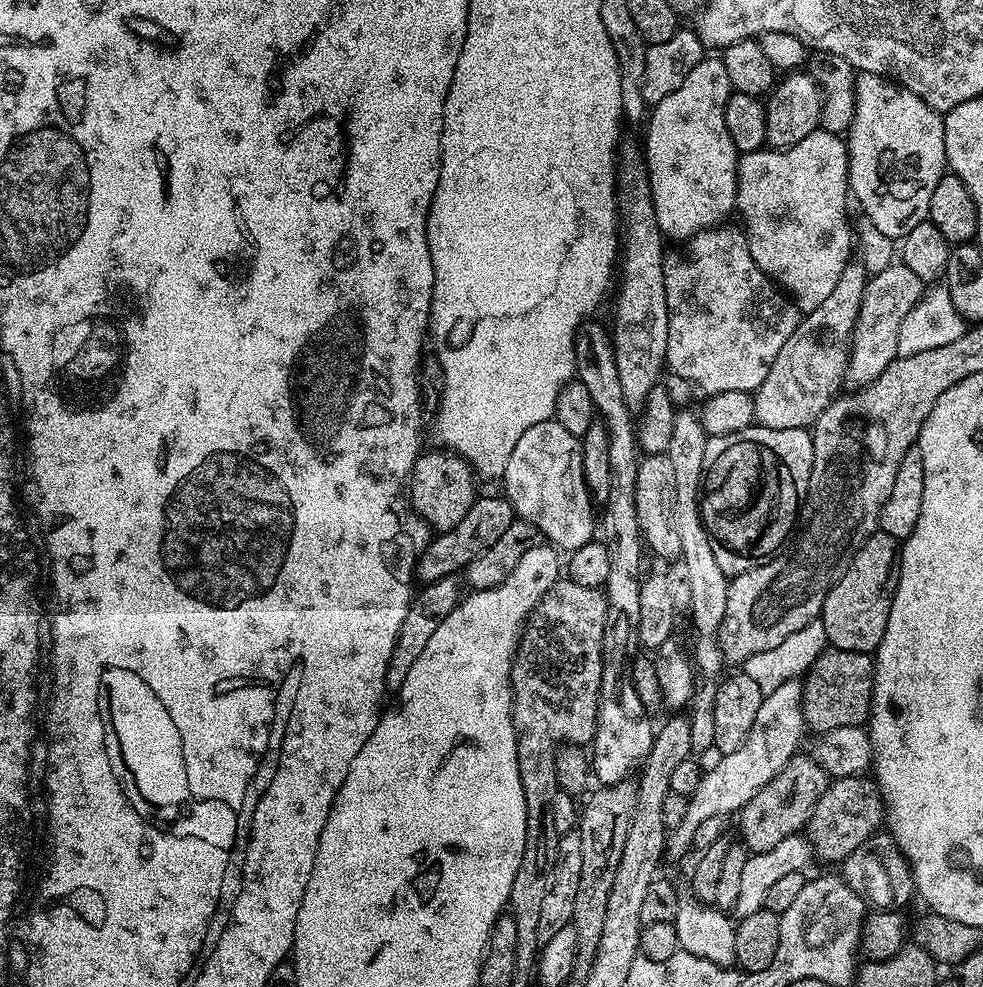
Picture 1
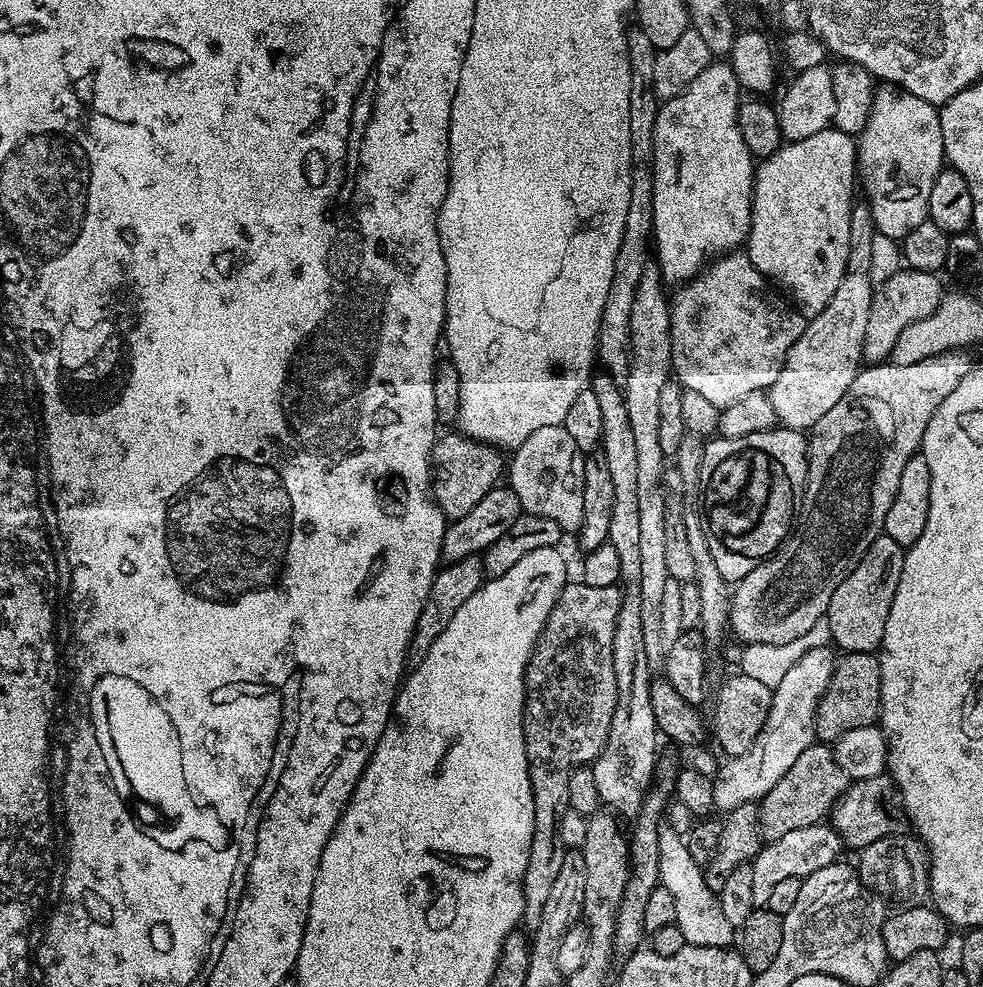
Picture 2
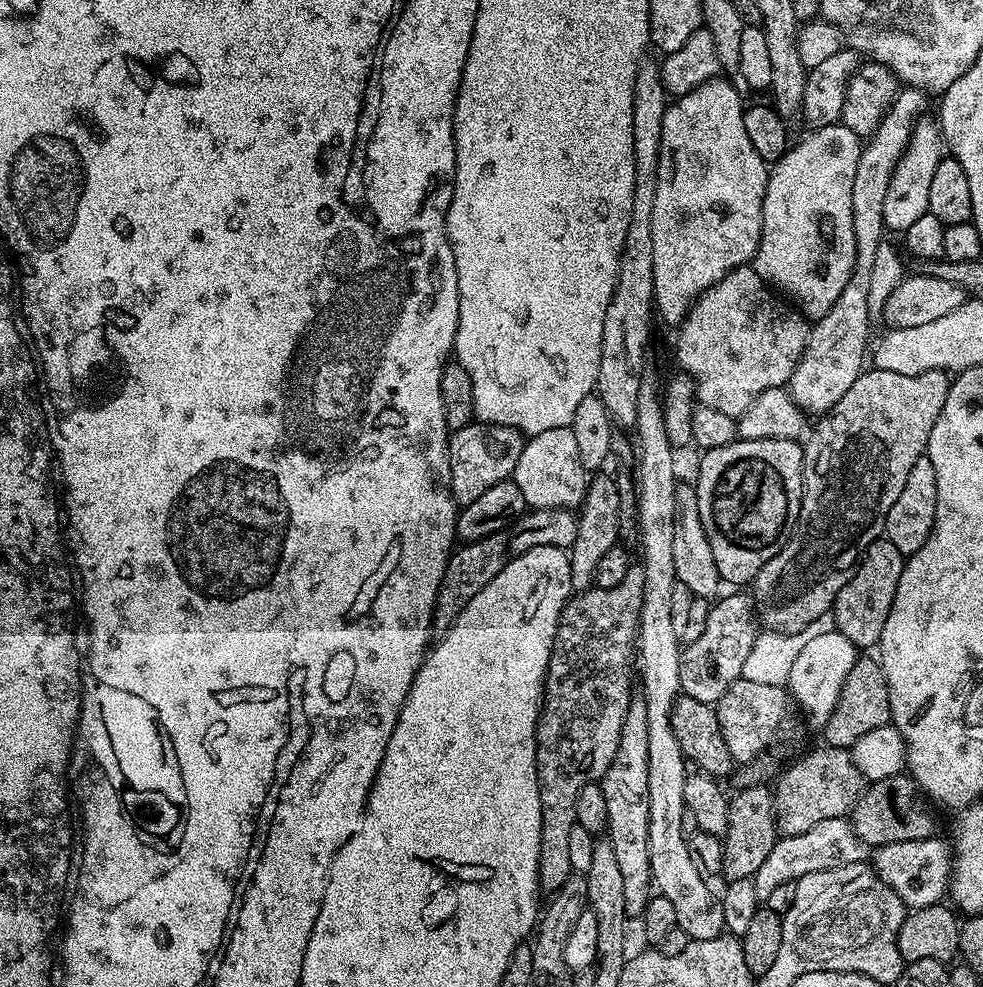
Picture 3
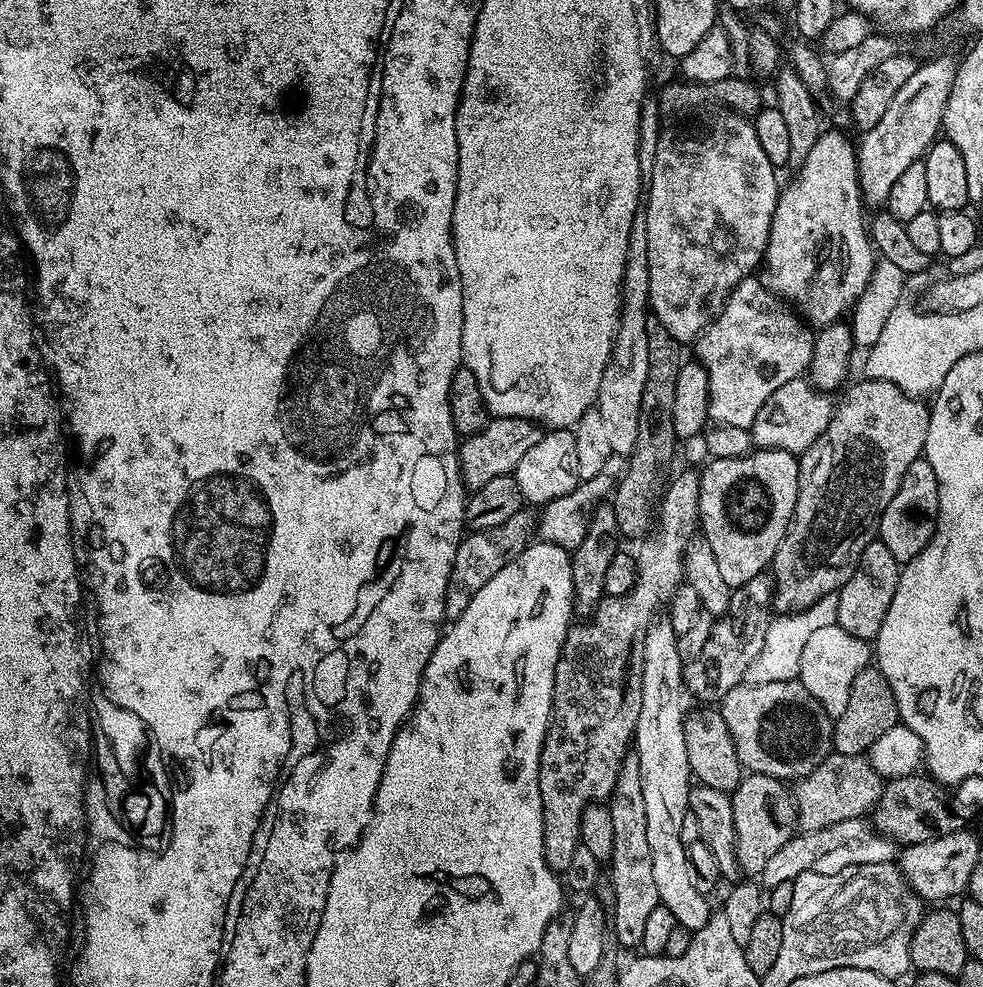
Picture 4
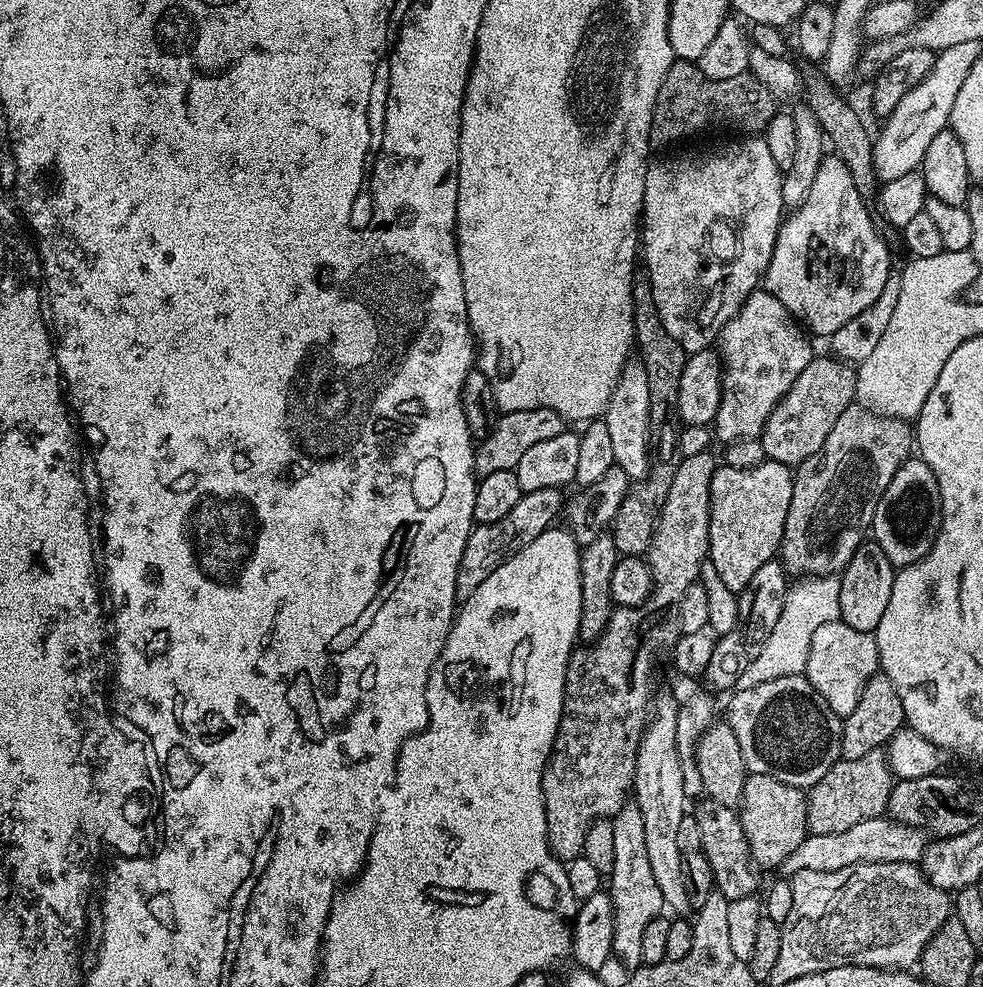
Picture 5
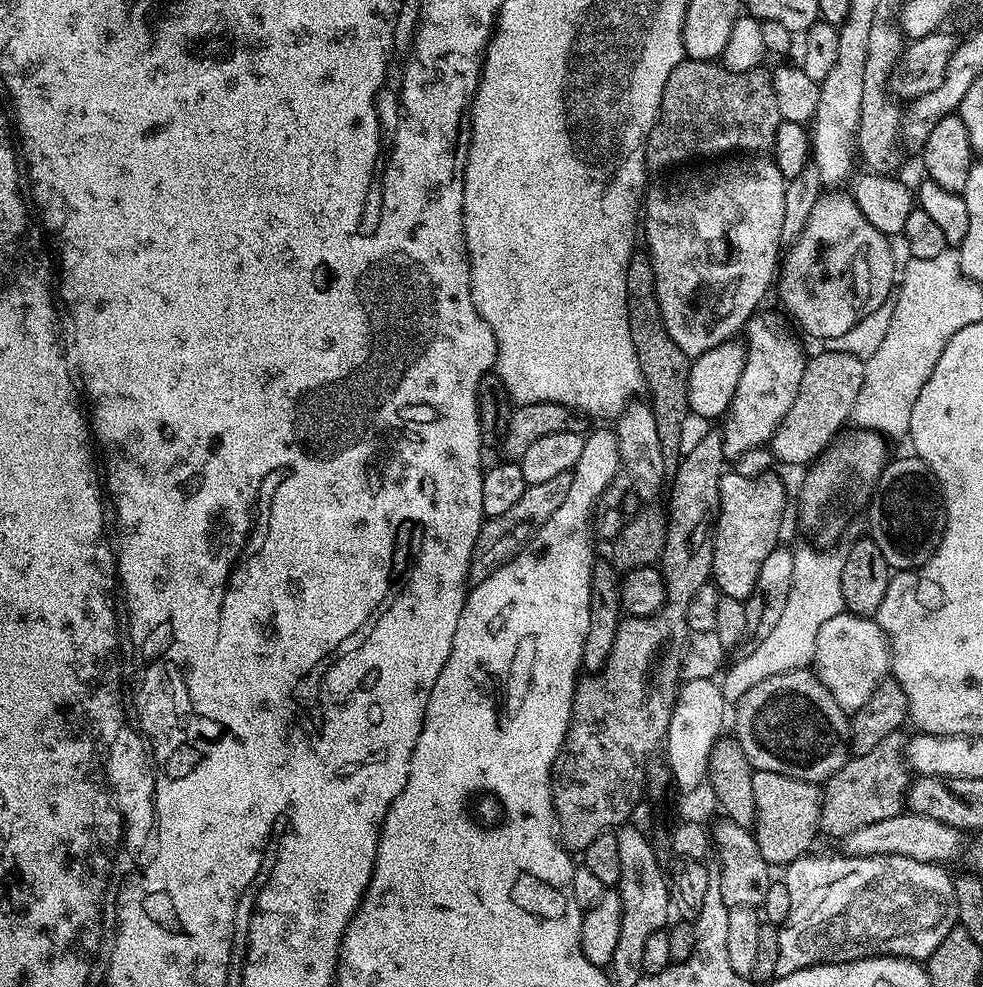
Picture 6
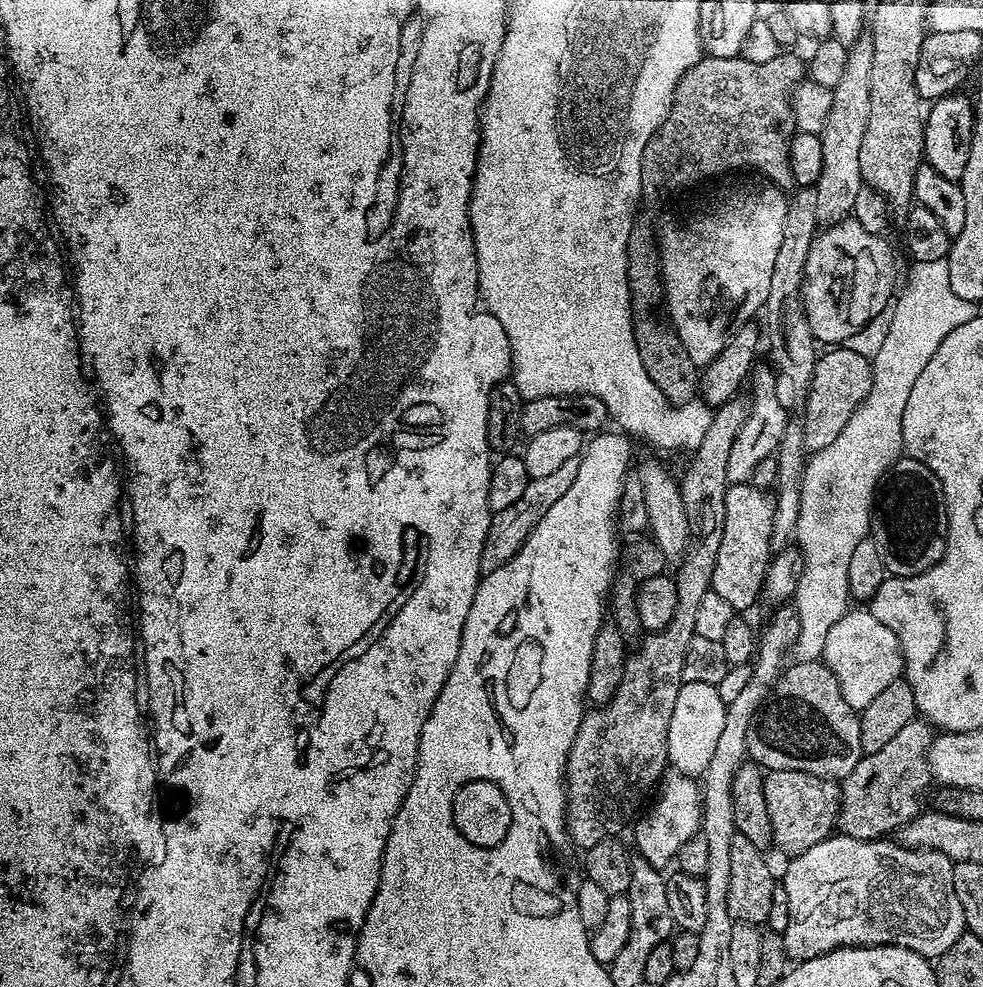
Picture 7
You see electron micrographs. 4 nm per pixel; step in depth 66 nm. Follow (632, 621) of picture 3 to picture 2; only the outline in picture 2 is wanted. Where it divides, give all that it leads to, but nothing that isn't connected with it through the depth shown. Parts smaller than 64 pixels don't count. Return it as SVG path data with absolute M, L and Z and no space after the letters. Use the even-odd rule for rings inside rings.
M583 582L565 584L562 594L558 594L558 602L554 602L554 608L546 618L546 626L524 671L524 737L534 794L534 838L530 842L530 858L524 875L522 924L528 930L538 926L542 910L546 902L550 902L550 889L562 871L566 849L560 841L558 824L568 803L567 783L573 769L591 765L600 757L610 734L610 718L614 718L614 706L618 702L618 686L614 678L614 630L623 601L624 593L617 586L586 586Z

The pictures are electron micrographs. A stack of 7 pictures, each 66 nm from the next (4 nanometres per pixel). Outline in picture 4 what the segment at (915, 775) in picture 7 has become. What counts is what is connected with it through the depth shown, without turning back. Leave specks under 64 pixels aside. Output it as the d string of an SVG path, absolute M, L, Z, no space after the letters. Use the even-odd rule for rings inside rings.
M833 751L809 776L794 784L796 823L800 832L826 830L838 822L867 817L884 793L885 781L864 756L847 756Z

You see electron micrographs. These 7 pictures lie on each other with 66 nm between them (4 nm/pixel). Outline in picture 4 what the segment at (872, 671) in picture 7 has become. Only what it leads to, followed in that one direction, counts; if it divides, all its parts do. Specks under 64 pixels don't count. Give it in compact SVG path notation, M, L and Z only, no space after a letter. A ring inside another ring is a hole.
M839 624L822 626L806 642L800 659L799 680L804 683L806 690L818 698L818 702L830 717L838 717L846 710L846 702L850 702L850 686L854 686L854 678L863 668L869 667L874 652L869 641L854 638L854 634L846 634Z

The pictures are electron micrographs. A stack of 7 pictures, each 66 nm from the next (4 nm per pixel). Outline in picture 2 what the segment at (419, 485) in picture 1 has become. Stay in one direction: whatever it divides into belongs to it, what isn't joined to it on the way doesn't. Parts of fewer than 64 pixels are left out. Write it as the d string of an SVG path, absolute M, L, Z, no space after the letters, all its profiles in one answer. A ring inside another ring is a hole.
M456 430L449 436L441 435L437 439L432 451L432 463L438 466L432 482L432 495L436 505L444 511L449 521L466 518L466 514L470 514L470 510L474 510L474 506L478 506L478 502L482 502L482 498L486 498L486 494L490 494L490 490L501 483L506 472L506 460L500 456L503 456L501 449L493 448L490 444L482 444L479 440L469 440Z

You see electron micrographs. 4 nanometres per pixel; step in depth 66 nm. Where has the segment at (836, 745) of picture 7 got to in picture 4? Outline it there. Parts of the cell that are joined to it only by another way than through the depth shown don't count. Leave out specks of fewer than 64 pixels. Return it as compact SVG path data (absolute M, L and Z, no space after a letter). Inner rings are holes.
M787 680L786 682L762 682L761 684L739 684L726 694L718 704L722 718L726 718L726 726L730 730L730 738L734 738L734 750L738 750L741 769L773 776L775 780L795 782L802 776L809 776L814 769L831 756L833 717L826 714L826 710L806 690L801 680Z

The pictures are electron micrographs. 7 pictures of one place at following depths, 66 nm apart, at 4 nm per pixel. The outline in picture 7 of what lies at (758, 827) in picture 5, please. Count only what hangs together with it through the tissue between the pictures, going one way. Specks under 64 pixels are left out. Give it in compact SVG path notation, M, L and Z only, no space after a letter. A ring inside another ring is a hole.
M774 770L764 777L772 844L791 858L833 835L840 818L840 784L802 770Z

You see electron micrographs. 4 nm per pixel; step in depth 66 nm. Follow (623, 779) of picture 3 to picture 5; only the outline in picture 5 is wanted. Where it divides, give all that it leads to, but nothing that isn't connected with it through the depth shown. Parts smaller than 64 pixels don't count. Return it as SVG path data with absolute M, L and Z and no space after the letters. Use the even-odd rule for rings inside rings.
M629 802L618 810L616 816L611 817L614 828L614 864L610 871L612 881L607 881L606 888L612 897L614 906L614 946L612 955L618 961L628 967L628 970L635 970L642 964L642 937L646 926L654 922L661 915L660 911L665 911L666 905L662 898L662 890L658 890L658 882L654 878L654 870L650 866L650 858L646 851L646 825L642 819L642 810L634 802Z

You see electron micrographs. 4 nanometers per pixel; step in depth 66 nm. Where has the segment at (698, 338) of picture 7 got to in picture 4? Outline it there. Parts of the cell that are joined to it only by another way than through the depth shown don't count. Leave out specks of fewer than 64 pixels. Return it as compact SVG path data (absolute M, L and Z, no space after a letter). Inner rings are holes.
M731 110L725 111L723 114L725 116L718 117L705 132L692 132L689 136L676 132L673 136L665 135L660 139L658 154L654 158L654 174L647 177L646 180L646 203L643 205L642 215L646 218L646 242L648 243L648 265L650 266L648 303L655 323L661 324L667 332L674 334L674 338L681 346L688 346L695 342L708 329L708 323L723 310L724 303L732 295L734 286L738 286L738 282L753 275L761 267L764 251L770 238L770 226L774 218L776 199L780 197L781 185L776 184L778 170L762 151L762 145L758 143L758 134L754 130L752 120Z

